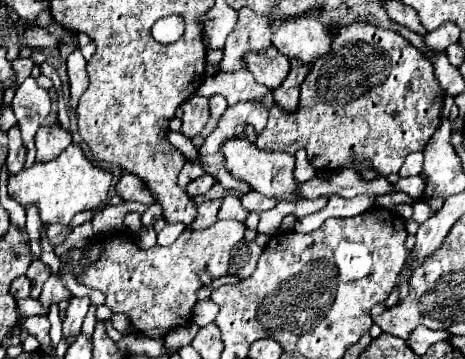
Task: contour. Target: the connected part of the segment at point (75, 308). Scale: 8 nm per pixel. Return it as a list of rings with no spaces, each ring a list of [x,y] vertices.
[[[72,298],[66,310],[66,320],[64,320],[64,336],[68,340],[74,340],[80,334],[84,316],[90,308],[90,298]]]

